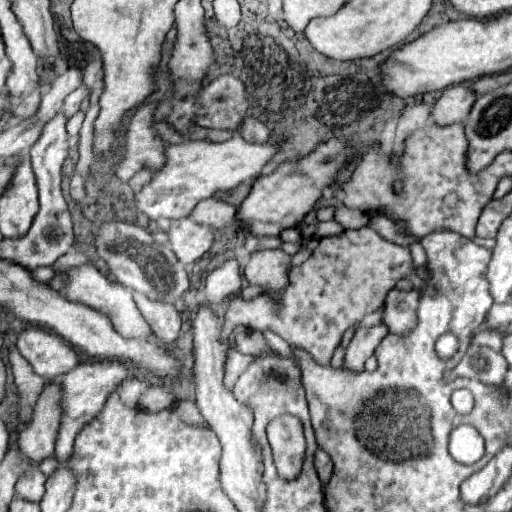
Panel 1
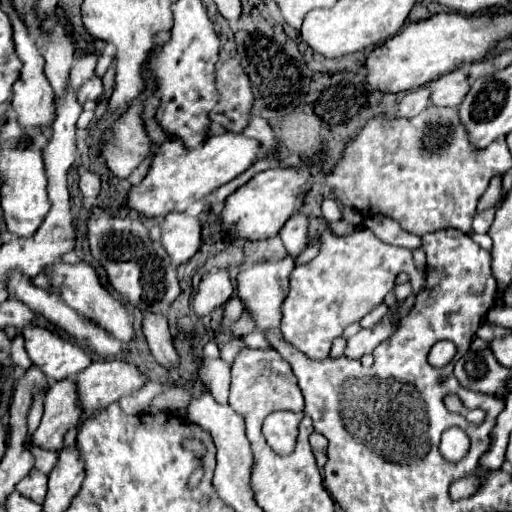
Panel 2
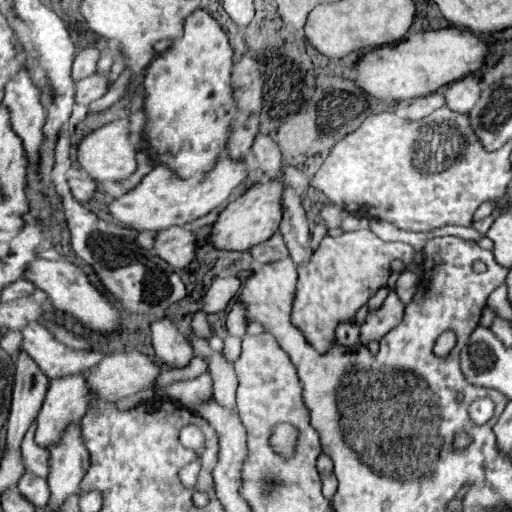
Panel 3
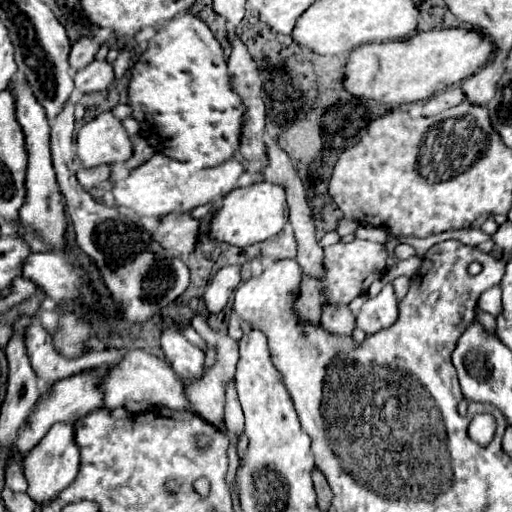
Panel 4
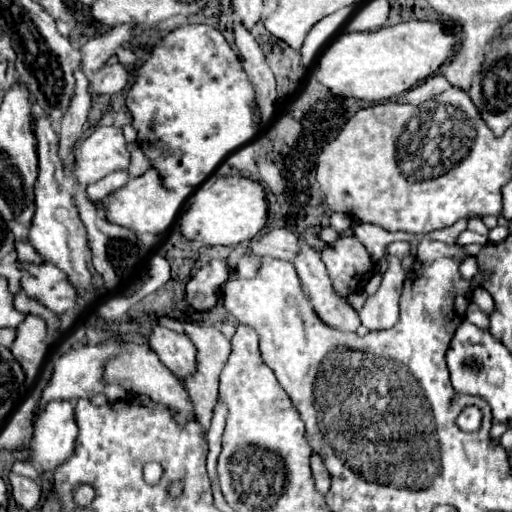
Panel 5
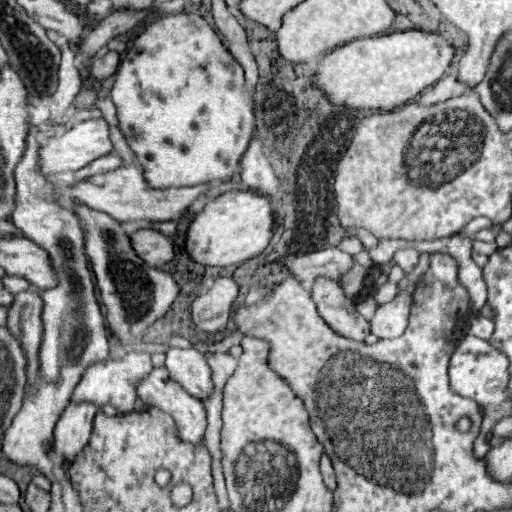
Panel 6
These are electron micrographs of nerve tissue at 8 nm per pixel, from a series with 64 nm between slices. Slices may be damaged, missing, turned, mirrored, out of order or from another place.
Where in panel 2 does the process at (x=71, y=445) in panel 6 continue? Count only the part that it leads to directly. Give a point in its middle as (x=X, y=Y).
(x=66, y=481)

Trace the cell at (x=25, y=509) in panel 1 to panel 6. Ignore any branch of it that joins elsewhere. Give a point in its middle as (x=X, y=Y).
(x=4, y=490)

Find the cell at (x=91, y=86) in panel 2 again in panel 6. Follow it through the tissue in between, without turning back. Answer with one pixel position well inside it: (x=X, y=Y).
(x=102, y=69)

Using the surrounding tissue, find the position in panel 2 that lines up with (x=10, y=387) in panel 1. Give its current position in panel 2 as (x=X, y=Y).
(x=16, y=387)

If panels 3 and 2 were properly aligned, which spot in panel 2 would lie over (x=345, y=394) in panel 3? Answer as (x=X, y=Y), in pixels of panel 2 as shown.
(x=336, y=389)

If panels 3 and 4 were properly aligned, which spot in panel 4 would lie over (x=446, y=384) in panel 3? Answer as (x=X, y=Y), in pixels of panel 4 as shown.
(x=445, y=393)

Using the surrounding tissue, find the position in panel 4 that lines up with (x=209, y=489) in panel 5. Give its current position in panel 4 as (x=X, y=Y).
(x=226, y=503)

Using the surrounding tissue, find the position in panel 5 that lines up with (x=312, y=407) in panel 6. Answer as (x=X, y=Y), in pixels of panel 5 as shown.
(x=306, y=406)

